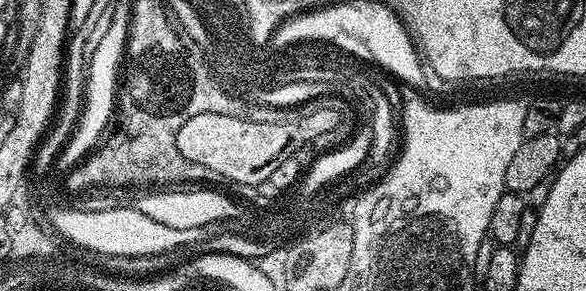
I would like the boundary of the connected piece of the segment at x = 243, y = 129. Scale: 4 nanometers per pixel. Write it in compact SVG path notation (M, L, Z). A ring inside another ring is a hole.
M333 107L312 109L302 114L297 121L247 121L228 115L194 115L182 123L176 133L176 142L178 151L182 151L190 163L210 167L210 171L217 172L220 177L230 179L238 186L255 187L267 181L276 167L290 159L304 145L338 127L341 118L341 110Z

